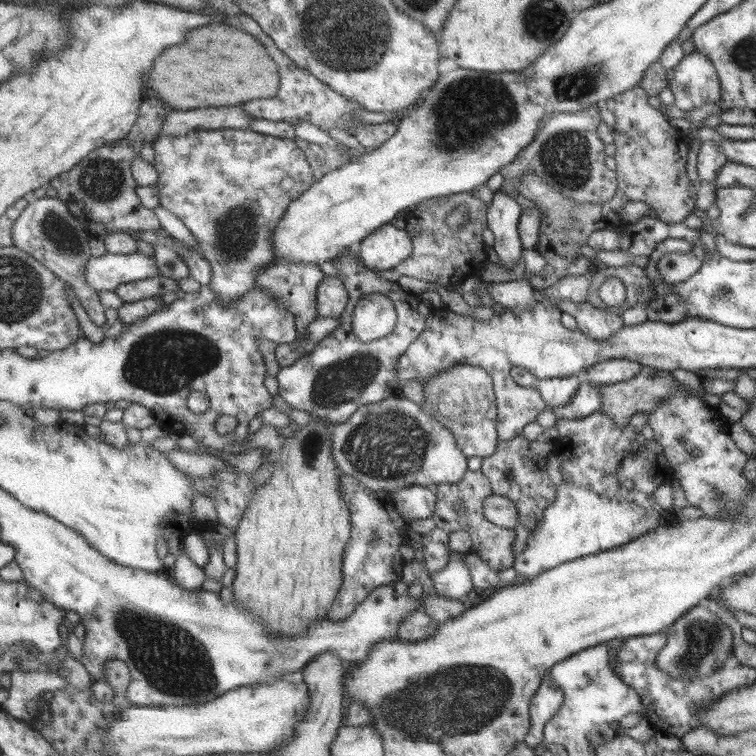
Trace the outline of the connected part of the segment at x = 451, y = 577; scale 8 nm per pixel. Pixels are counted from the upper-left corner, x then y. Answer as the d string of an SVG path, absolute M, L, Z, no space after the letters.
M451 552L448 564L440 572L429 574L438 595L446 597L456 605L460 605L474 587L468 564L464 562L462 555L464 554Z

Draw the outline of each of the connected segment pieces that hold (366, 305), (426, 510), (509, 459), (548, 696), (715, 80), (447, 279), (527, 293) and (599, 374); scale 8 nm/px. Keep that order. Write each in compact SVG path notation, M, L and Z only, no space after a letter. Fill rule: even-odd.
M382 294L366 295L356 311L354 330L364 342L386 338L398 328L400 315L394 300Z
M402 487L394 495L394 507L407 523L418 518L430 518L434 514L436 503L437 496L433 487Z
M518 435L513 439L499 441L496 452L487 456L481 464L480 470L488 477L493 493L513 500L519 514L519 524L530 527L530 531L538 526L544 516L544 509L557 496L557 486L548 475L547 459L544 455L533 453L530 441L524 435Z
M550 672L546 673L542 685L532 697L530 708L531 727L524 740L530 747L535 748L544 741L543 732L546 723L558 713L562 701L564 701L564 692L560 687L555 686Z
M698 48L685 54L680 64L667 72L668 87L674 94L674 104L680 110L692 110L705 102L718 104L721 84L717 70L708 56Z
M460 192L444 200L427 199L406 211L406 230L414 236L412 256L400 267L377 274L390 282L399 282L400 276L410 276L417 280L437 283L443 287L457 288L470 276L480 275L481 269L488 262L485 252L486 244L482 232L488 228L486 213L488 208L479 197L472 193ZM457 207L467 209L468 218L458 229L450 229L446 216L450 216Z
M530 280L507 282L482 282L480 286L486 287L492 295L494 302L498 302L503 307L522 308L522 310L532 310L534 304L539 301L536 291L532 287Z
M612 358L612 360L596 362L594 366L586 368L586 371L579 376L594 386L614 384L634 378L642 370L642 366L643 364L636 361Z

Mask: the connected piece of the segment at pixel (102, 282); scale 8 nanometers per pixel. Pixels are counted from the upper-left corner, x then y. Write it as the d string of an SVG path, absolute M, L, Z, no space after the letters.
M106 254L95 257L87 265L88 282L99 292L117 292L122 284L146 280L160 275L158 262L142 254Z

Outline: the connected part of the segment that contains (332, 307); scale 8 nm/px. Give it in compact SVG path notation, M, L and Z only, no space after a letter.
M327 277L319 290L320 317L341 318L347 311L351 296L347 284L339 277Z

